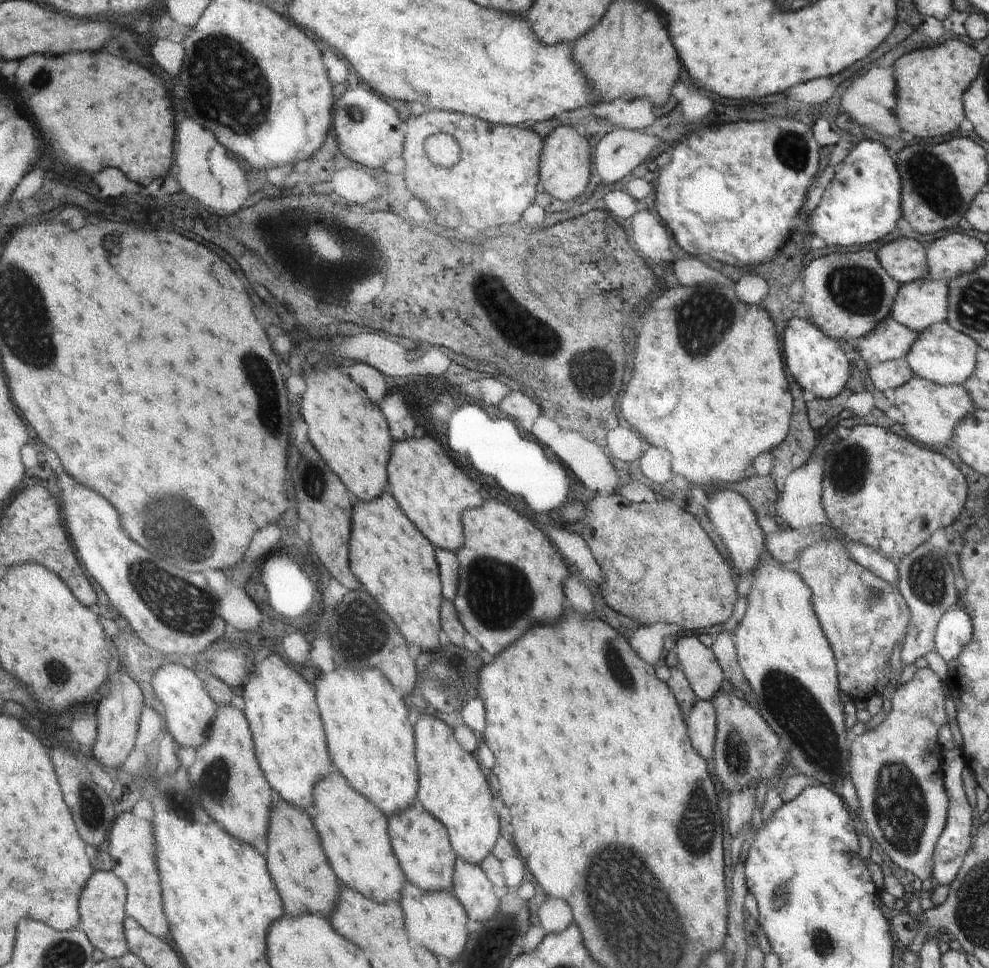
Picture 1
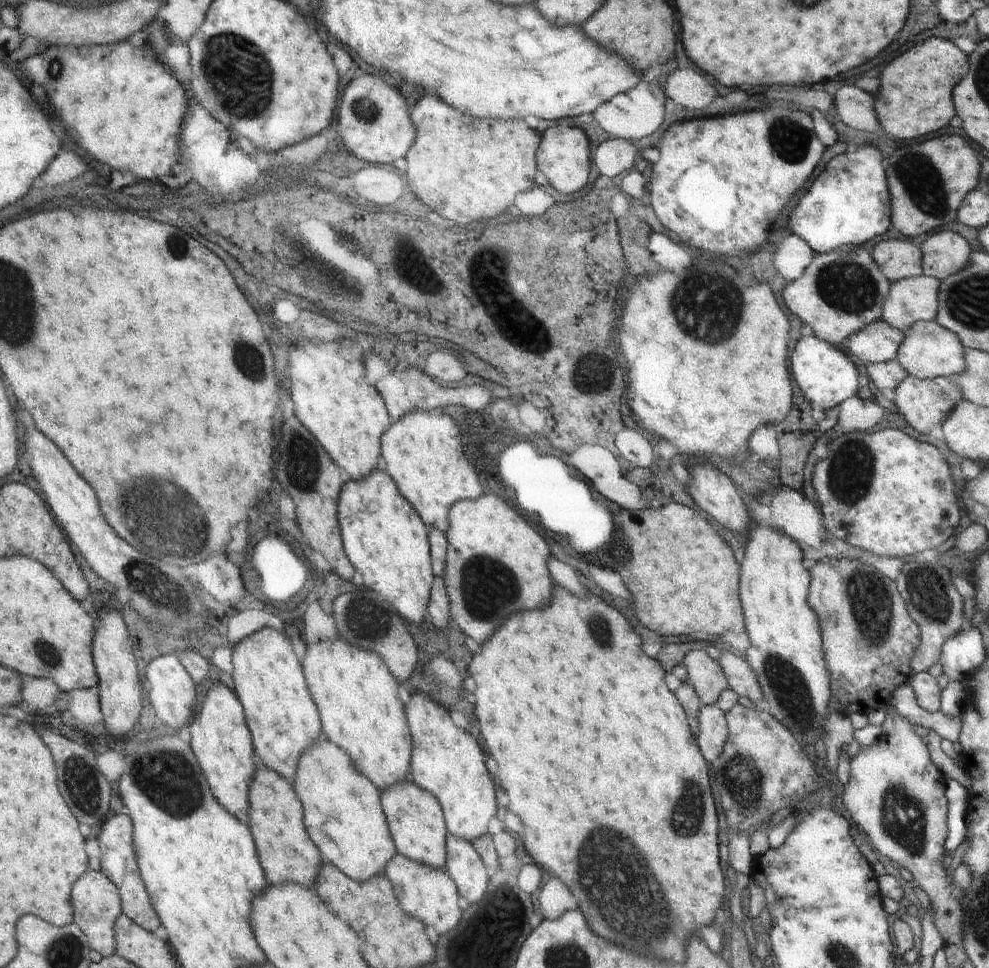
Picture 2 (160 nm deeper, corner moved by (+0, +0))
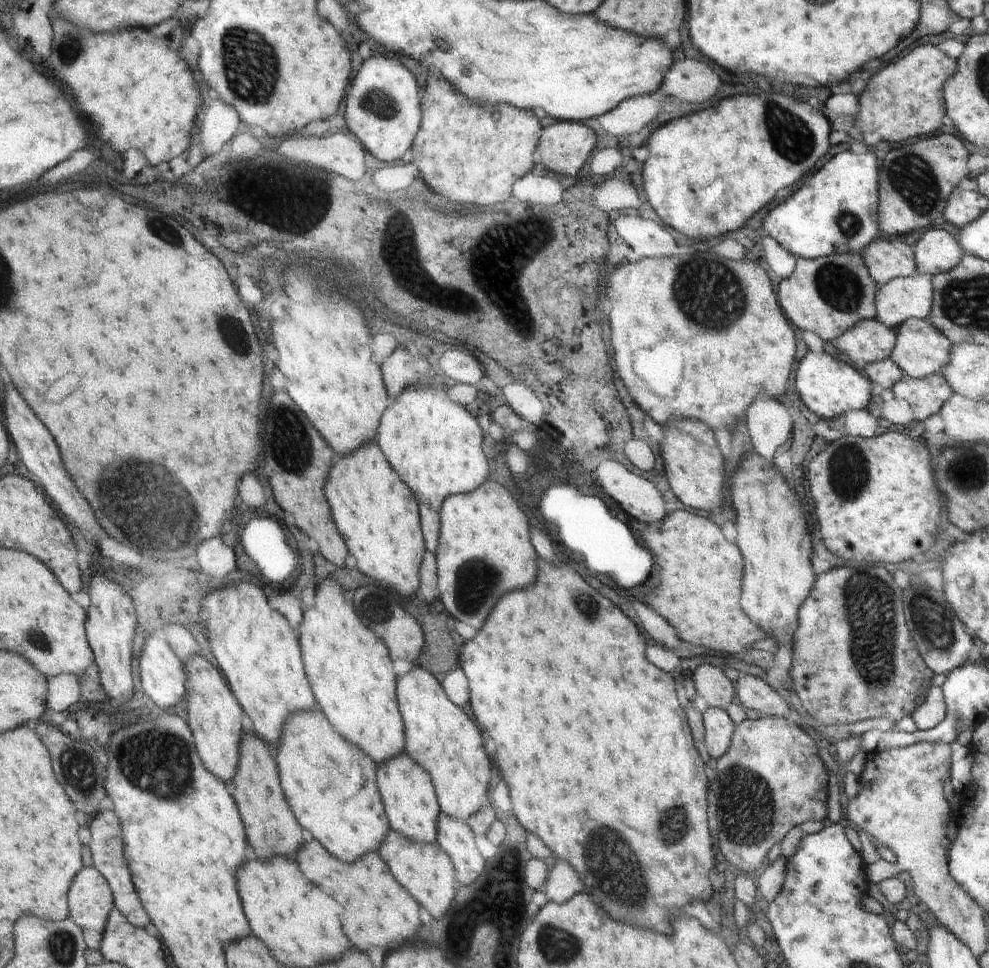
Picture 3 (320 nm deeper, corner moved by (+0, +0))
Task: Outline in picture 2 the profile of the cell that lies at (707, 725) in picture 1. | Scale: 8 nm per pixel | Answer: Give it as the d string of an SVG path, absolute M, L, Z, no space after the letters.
M702 704L698 722L698 746L702 746L702 754L713 764L722 754L728 736L725 712L717 704Z

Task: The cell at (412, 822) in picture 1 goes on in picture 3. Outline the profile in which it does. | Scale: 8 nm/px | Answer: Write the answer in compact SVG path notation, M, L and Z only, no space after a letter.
M398 753L398 758L378 763L377 768L378 790L382 793L382 802L389 817L389 825L394 831L419 843L434 843L437 840L437 826L441 816L440 802L435 793L431 776L419 762L416 762L408 753Z

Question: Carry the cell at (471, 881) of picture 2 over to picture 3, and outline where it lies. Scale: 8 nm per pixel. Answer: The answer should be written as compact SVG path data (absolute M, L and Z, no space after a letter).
M441 813L436 843L453 858L458 882L462 882L462 886L474 882L484 868L484 858L474 842L474 833L466 821Z

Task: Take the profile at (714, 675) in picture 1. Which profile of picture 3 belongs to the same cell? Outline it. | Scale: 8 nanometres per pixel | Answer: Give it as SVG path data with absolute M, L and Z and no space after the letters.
M701 665L694 673L693 682L697 694L709 707L726 711L730 704L737 702L734 682L726 677L720 667Z

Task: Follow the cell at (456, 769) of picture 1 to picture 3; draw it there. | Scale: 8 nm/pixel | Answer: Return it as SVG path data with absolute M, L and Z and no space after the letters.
M403 666L397 684L405 723L405 752L431 776L441 812L466 821L482 810L482 796L490 786L490 762L474 722L447 696L440 682L423 667Z

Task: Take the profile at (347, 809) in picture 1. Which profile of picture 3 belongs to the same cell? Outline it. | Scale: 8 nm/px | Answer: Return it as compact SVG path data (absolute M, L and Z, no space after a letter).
M318 705L304 713L294 713L287 722L280 744L273 749L273 754L284 794L306 834L310 832L314 840L322 842L322 846L326 846L326 850L330 850L330 854L334 854L342 862L353 863L360 860L364 852L378 850L392 827L376 788L377 774L374 774L370 755L366 751L362 752L362 748L358 748L356 744L344 740Z

